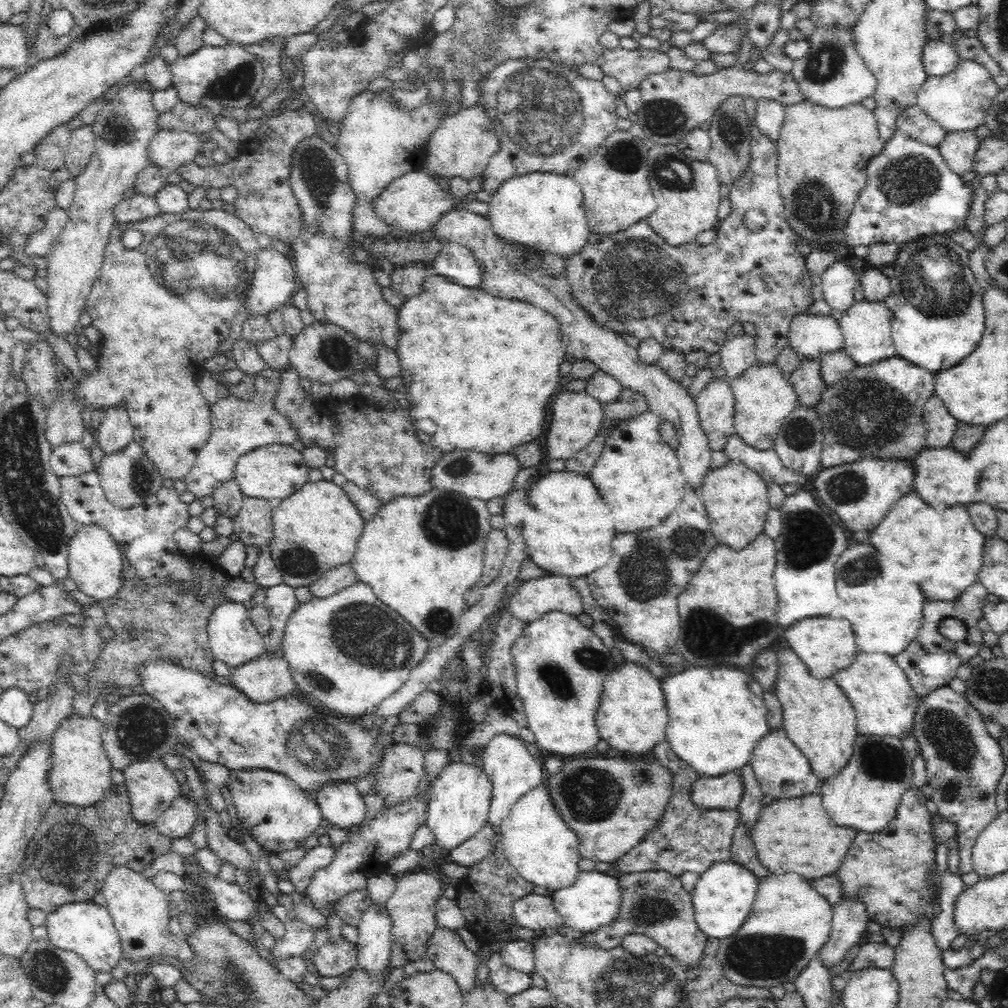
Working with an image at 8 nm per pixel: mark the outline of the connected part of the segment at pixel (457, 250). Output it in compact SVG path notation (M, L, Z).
M442 241L442 244L439 254L432 260L431 273L468 288L479 288L480 267L472 252L457 242Z

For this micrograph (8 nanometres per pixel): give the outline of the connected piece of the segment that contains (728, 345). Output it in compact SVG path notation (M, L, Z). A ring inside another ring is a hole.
M744 333L727 337L719 348L720 367L726 370L728 379L734 379L744 374L752 365L757 363L756 340Z

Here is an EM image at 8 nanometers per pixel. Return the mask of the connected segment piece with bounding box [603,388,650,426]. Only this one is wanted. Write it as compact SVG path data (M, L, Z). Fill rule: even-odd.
M623 388L622 395L614 403L603 403L604 420L603 426L607 426L610 418L622 420L640 416L640 413L650 410L646 397L639 392L634 392L630 388Z

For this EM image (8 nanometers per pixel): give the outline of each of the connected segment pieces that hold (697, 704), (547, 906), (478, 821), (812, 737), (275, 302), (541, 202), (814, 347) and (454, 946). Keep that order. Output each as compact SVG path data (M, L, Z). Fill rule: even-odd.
M722 666L722 668L688 668L680 674L674 674L670 678L666 678L661 682L661 689L664 691L666 697L666 708L669 716L668 726L665 732L665 740L670 743L672 750L682 759L685 760L696 772L702 776L720 776L730 771L738 771L745 765L751 762L751 756L756 748L756 745L764 738L772 729L768 727L766 719L766 706L762 702L765 690L760 686L759 682L750 674L742 671L742 668L732 666Z
M534 892L512 904L512 918L518 927L534 931L554 930L563 926L562 917L556 911L551 897Z
M478 761L476 765L461 762L448 762L433 781L430 782L427 796L426 825L435 835L435 842L445 850L460 846L472 838L489 822L489 808L492 798L492 781Z
M779 641L775 648L776 657L778 657L778 672L773 693L783 708L784 724L781 728L786 731L788 738L796 745L796 748L807 756L812 770L820 781L832 778L840 768L844 768L844 764L852 756L852 744L858 734L855 708L833 677L816 678L812 676L804 661L784 642Z
M273 247L262 248L258 252L252 288L247 298L247 304L244 306L251 311L250 316L252 314L267 316L269 312L289 304L291 296L298 289L299 285L292 263L292 255L286 257Z
M530 172L508 178L496 188L487 219L492 230L508 242L524 245L532 251L572 256L580 253L589 236L583 192L570 175L554 172Z
M804 313L795 316L790 323L788 342L798 353L800 360L816 360L823 354L843 348L843 332L839 322L829 316Z
M437 927L428 942L426 956L437 970L454 977L462 995L472 991L478 962L475 954L460 939L457 930Z

